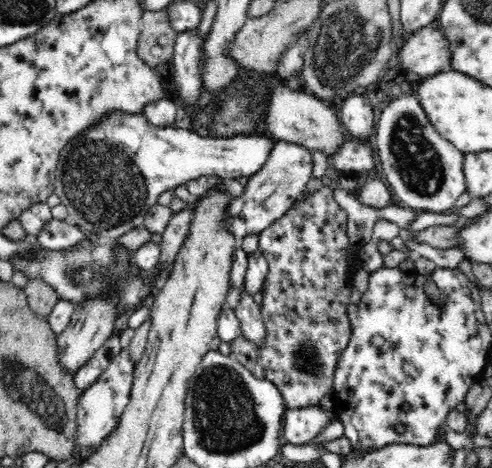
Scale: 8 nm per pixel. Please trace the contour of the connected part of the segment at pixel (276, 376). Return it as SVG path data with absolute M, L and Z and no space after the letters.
M322 185L312 193L304 193L298 197L293 205L283 214L282 217L275 220L268 228L262 230L258 234L258 251L264 255L268 263L268 272L261 287L262 300L259 304L260 318L264 325L263 341L256 345L254 341L246 339L244 333L240 333L236 338L228 342L230 354L241 362L248 370L252 371L254 376L266 378L276 384L282 395L284 395L285 406L288 409L296 407L316 406L320 403L320 399L326 394L331 394L334 389L334 372L340 360L340 354L348 346L352 336L352 325L350 324L350 317L348 317L348 306L350 306L349 298L356 295L353 288L353 278L356 272L363 267L362 258L360 257L361 249L352 245L348 237L348 213L336 202L333 195L333 189L327 185Z

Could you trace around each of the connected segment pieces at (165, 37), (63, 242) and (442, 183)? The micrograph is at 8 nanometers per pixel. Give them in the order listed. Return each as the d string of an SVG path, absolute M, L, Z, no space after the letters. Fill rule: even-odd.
M166 10L144 11L142 14L142 32L140 32L136 55L150 67L155 68L173 57L178 33L172 31L167 22Z
M51 218L36 235L40 249L47 250L68 250L74 248L74 244L85 239L85 232L77 227L66 224L66 221Z
M412 89L401 92L396 98L389 98L379 109L382 114L375 130L378 170L394 190L396 198L410 209L420 208L433 213L444 213L444 210L454 208L456 198L466 190L464 153L440 135Z

